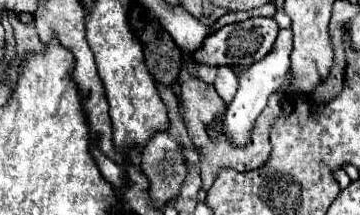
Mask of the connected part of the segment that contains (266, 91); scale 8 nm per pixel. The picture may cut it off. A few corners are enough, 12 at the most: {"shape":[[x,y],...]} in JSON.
{"shape":[[291,29],[243,69],[225,113],[231,143],[245,145],[269,95],[289,71]]}

